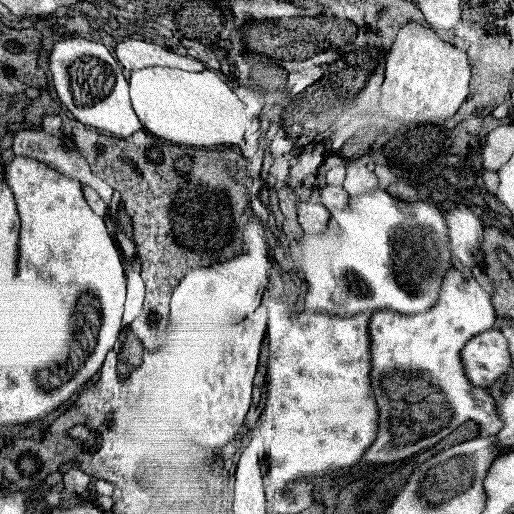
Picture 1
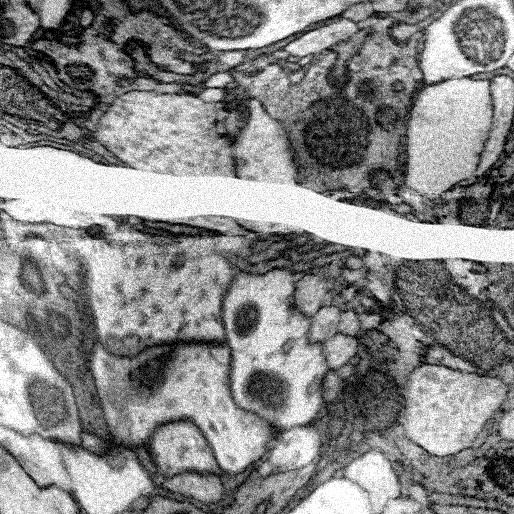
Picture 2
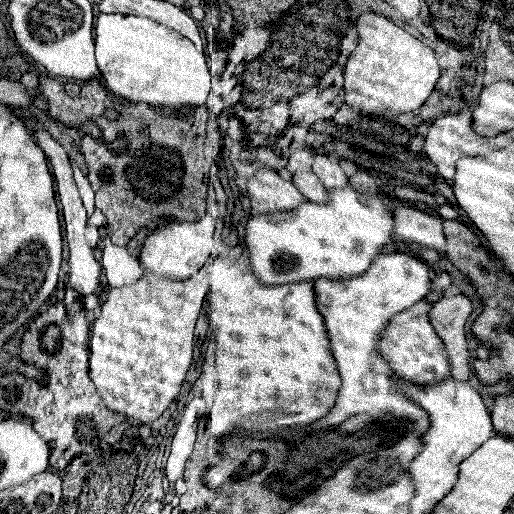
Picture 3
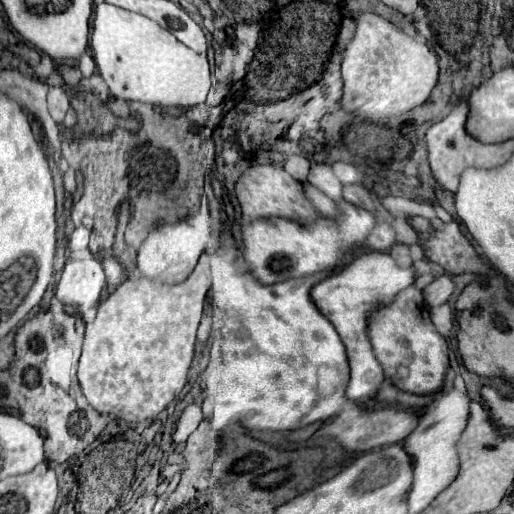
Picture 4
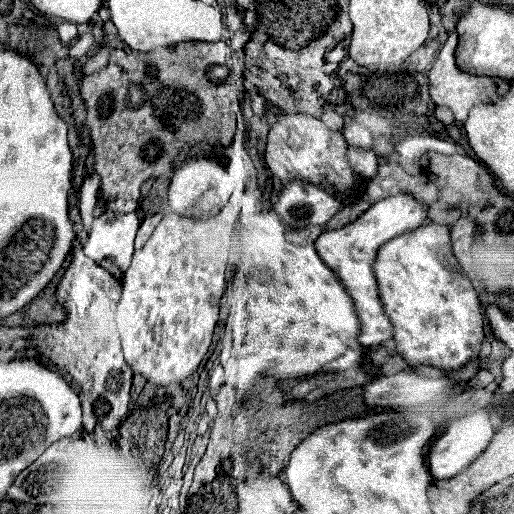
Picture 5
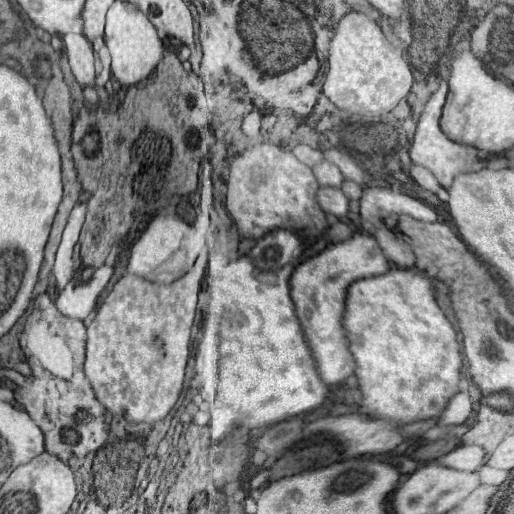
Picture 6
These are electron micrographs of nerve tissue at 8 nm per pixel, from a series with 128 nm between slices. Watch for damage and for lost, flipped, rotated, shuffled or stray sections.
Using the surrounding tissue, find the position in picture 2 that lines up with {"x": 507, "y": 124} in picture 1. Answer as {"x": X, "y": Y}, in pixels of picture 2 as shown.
{"x": 397, "y": 490}

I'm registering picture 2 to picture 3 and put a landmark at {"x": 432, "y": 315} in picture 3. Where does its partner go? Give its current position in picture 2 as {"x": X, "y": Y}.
{"x": 209, "y": 463}

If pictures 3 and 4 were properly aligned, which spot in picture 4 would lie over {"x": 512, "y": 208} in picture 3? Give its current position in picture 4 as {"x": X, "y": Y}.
{"x": 513, "y": 217}

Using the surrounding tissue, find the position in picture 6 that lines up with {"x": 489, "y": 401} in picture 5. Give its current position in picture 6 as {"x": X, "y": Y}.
{"x": 466, "y": 445}

